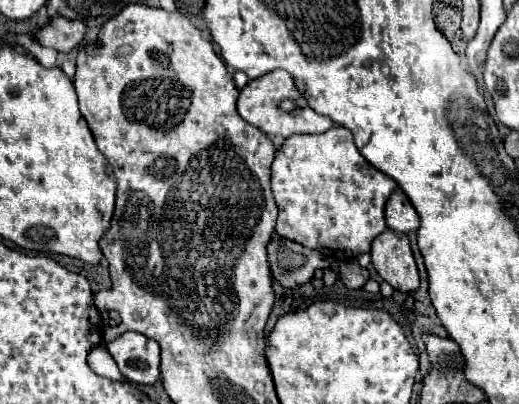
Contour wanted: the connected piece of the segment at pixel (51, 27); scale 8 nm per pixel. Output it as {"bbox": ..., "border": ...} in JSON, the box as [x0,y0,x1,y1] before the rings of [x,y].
{"bbox":[34,16,86,52],"border":[[[54,16],[46,26],[42,26],[34,40],[40,42],[40,46],[56,48],[58,52],[70,52],[76,48],[84,38],[86,26],[80,20],[68,20],[64,16]]]}

